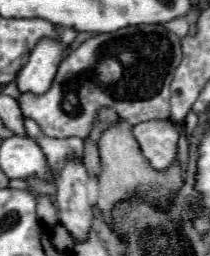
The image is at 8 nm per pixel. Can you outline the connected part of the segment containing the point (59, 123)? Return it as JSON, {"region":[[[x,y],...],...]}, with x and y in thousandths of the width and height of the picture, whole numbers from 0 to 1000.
{"region":[[[657,98],[590,105],[543,129],[495,129],[429,145],[362,199],[343,199],[276,262],[248,340],[200,363],[105,363],[86,379],[114,457],[162,465],[200,520],[229,535],[381,535],[410,543],[438,512],[467,426],[533,418],[571,465],[600,465],[619,488],[657,488],[714,465],[800,465],[810,457],[810,316],[829,270],[867,238],[857,145],[781,113],[771,98]]]}

